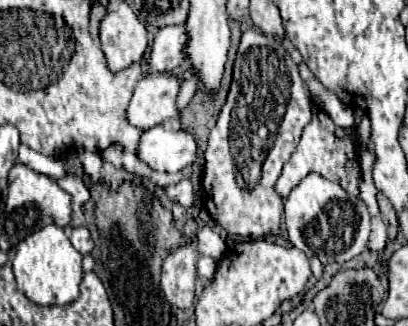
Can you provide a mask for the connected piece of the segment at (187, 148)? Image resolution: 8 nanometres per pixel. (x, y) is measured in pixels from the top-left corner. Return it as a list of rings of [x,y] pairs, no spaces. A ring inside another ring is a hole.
[[[152,126],[152,128],[142,132],[136,154],[152,170],[174,174],[174,172],[180,172],[182,168],[186,168],[186,166],[190,166],[194,162],[194,158],[196,158],[196,140],[194,140],[192,134],[184,132],[182,128],[166,130],[164,126]]]

